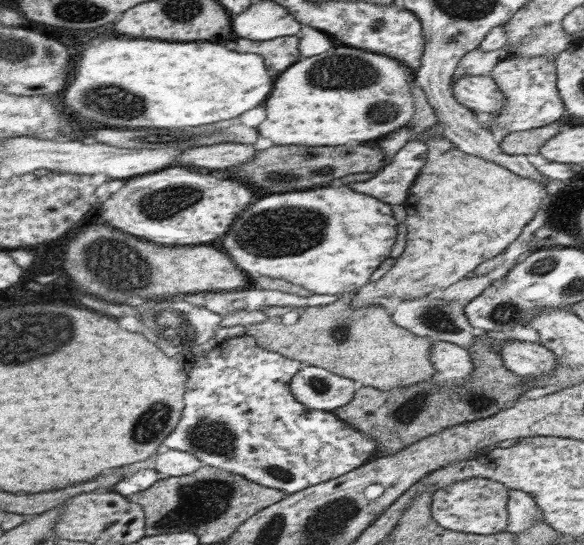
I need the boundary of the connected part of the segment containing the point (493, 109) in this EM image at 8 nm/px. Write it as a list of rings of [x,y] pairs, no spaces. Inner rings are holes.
[[[490,75],[454,76],[451,83],[456,101],[472,111],[485,111],[494,115],[502,108],[502,104],[506,105],[506,95]]]

